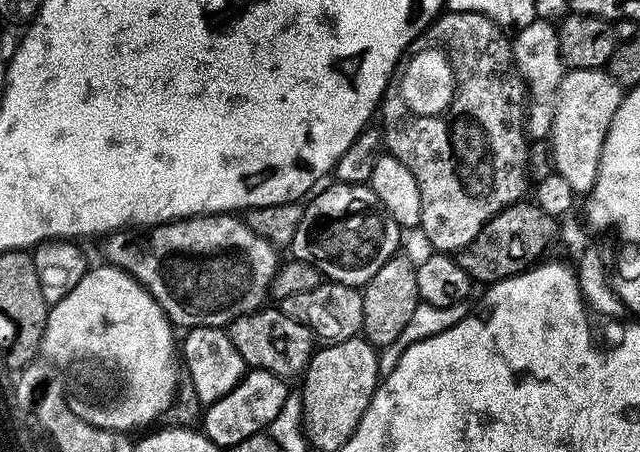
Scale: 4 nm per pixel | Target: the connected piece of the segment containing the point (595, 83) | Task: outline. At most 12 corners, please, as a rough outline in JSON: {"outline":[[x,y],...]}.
{"outline":[[606,70],[564,74],[554,174],[586,196],[624,88]]}

